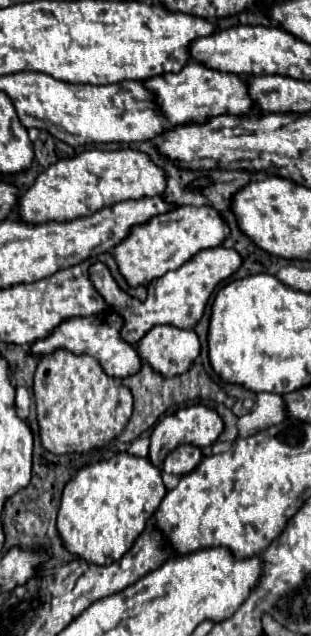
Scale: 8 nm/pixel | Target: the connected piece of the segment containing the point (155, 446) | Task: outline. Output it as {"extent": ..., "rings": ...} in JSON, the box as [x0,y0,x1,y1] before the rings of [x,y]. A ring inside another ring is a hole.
{"extent":[150,404,224,466],"rings":[[[194,404],[194,406],[186,406],[186,408],[180,408],[176,410],[174,414],[162,418],[152,436],[150,436],[150,460],[154,466],[160,466],[162,460],[166,458],[168,452],[172,452],[176,446],[180,444],[194,444],[198,448],[204,448],[204,446],[210,446],[214,440],[218,440],[218,436],[222,434],[224,430],[224,422],[220,418],[220,414],[208,406],[202,406],[202,404]]]}

